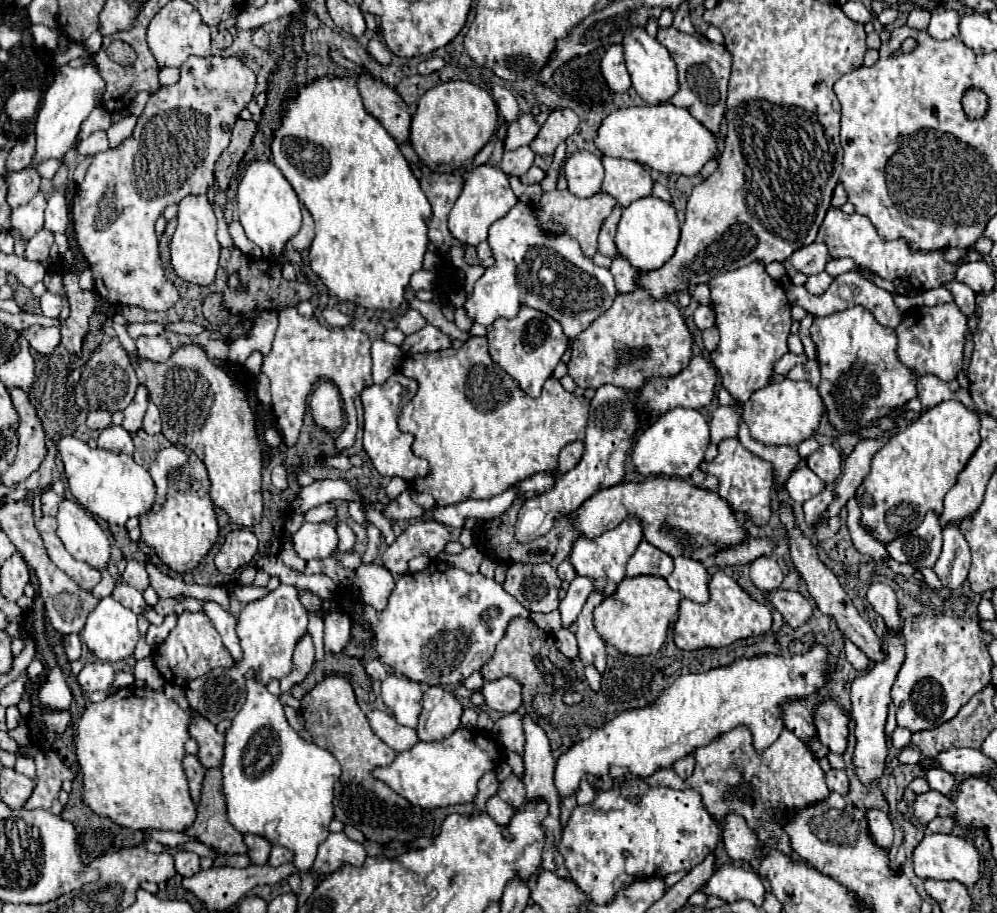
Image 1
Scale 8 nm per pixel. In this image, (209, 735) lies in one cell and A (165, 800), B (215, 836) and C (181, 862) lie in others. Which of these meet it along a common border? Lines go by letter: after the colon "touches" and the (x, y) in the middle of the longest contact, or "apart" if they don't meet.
A: touches (189, 725)
B: touches (212, 767)
C: apart

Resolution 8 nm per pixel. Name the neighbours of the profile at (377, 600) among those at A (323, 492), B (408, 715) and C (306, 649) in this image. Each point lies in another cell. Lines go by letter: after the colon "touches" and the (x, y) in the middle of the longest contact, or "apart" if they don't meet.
A: apart
B: apart
C: apart

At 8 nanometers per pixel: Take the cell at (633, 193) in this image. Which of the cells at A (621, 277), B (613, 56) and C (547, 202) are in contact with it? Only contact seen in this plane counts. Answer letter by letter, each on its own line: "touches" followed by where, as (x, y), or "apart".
A: apart
B: apart
C: touches (611, 195)

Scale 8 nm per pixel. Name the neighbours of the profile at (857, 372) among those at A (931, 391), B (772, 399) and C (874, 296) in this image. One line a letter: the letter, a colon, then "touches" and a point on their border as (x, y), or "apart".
A: touches (916, 387)
B: touches (821, 398)
C: touches (865, 309)

